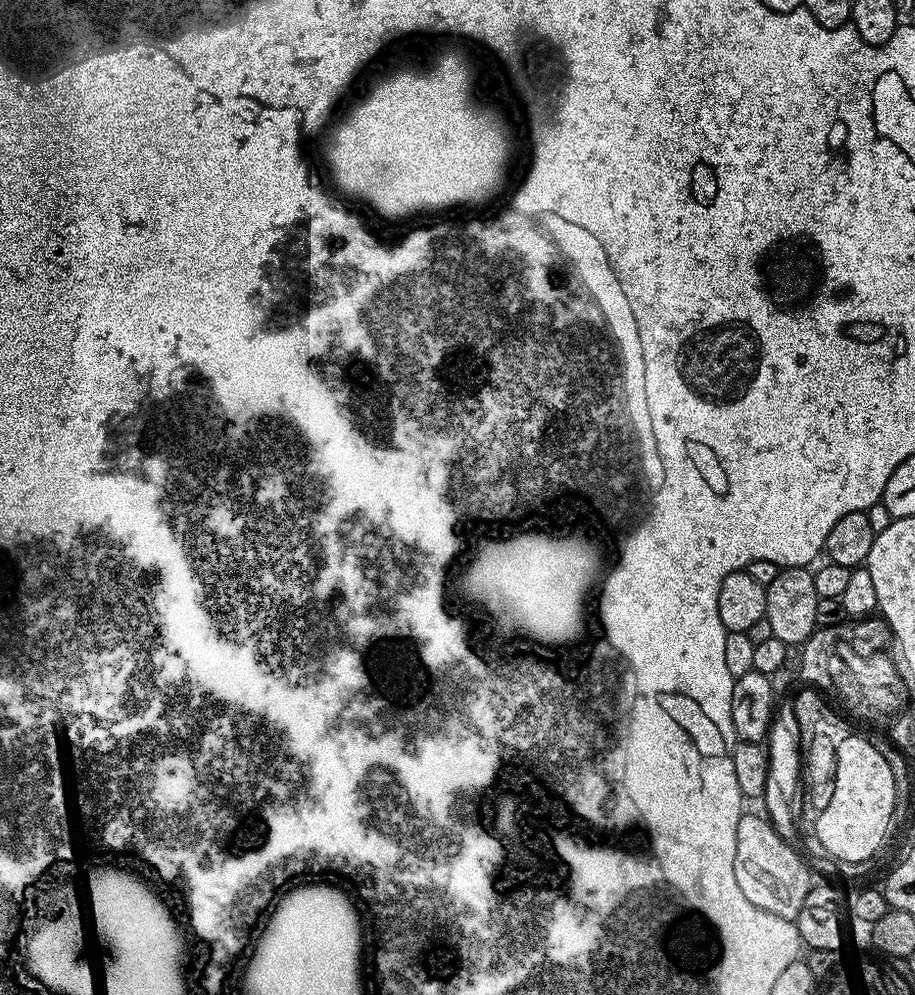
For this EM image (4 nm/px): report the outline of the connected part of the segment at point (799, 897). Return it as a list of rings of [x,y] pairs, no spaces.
[[[741,815],[738,822],[738,838],[736,839],[736,849],[734,850],[734,878],[738,878],[738,886],[741,888],[742,894],[746,894],[746,899],[754,902],[754,906],[758,906],[770,914],[778,914],[782,918],[795,921],[796,916],[806,902],[809,892],[814,887],[812,872],[804,865],[803,858],[795,852],[797,849],[793,845],[787,844],[776,833],[772,821],[768,819],[767,815],[748,815]]]

